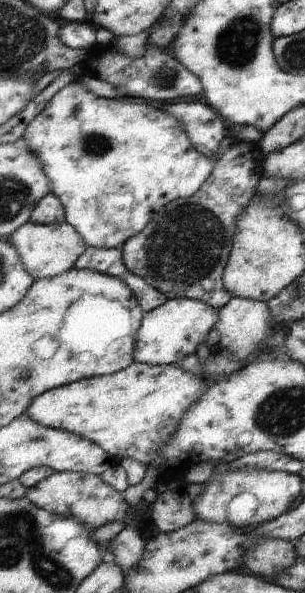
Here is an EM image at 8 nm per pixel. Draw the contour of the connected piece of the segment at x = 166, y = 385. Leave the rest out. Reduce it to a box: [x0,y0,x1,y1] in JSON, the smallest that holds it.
[25,355,242,467]

